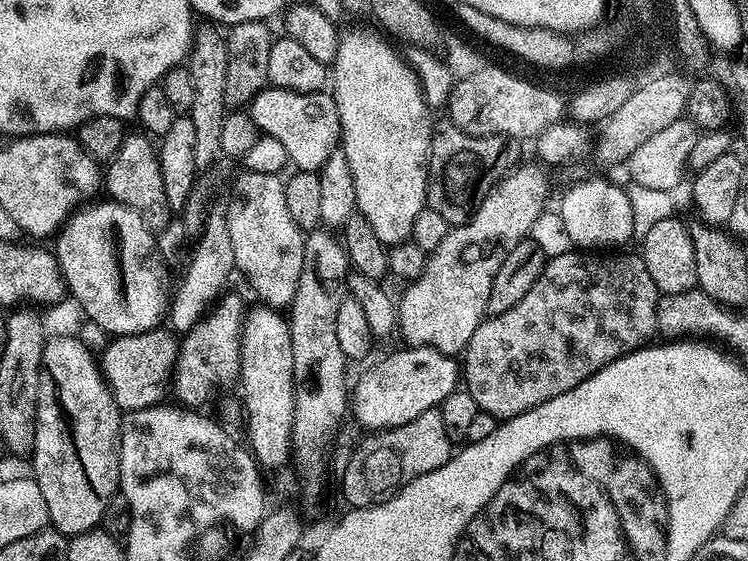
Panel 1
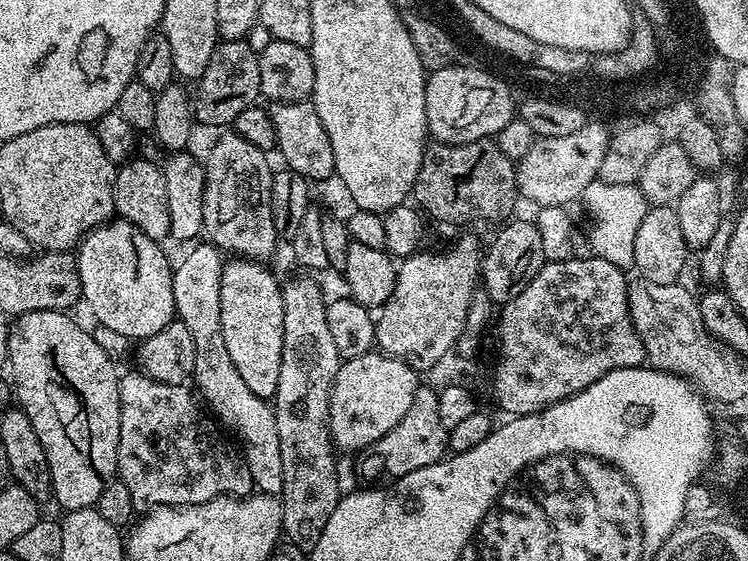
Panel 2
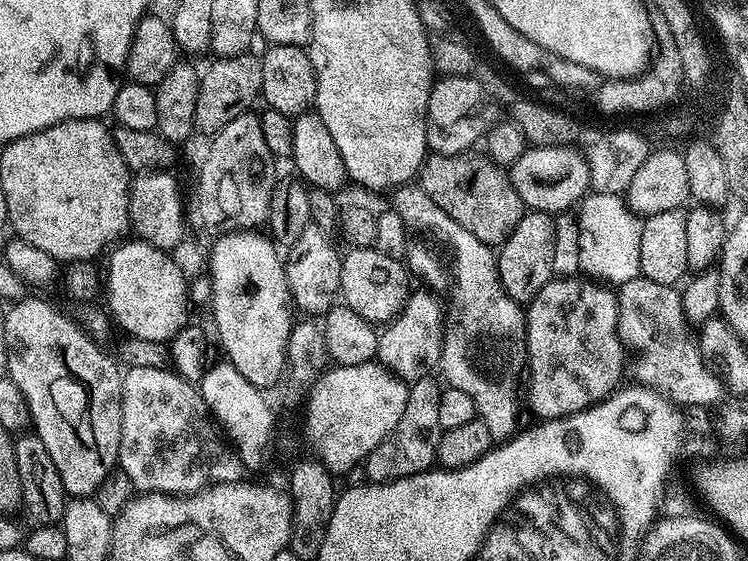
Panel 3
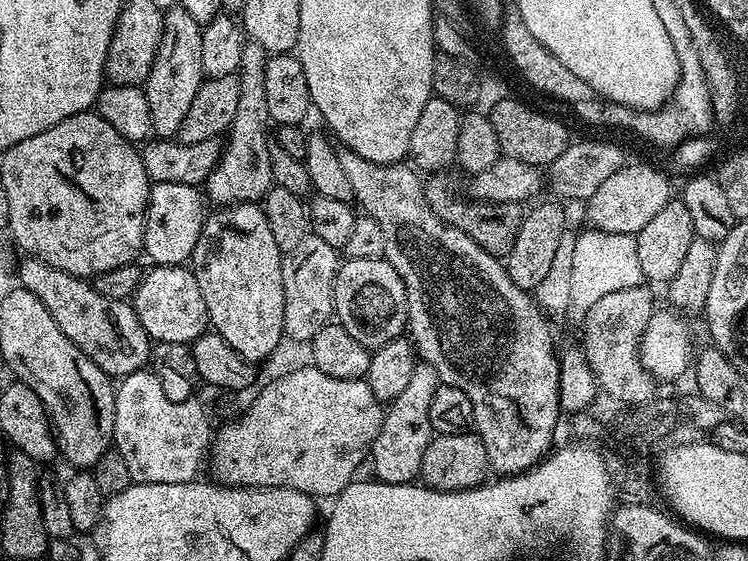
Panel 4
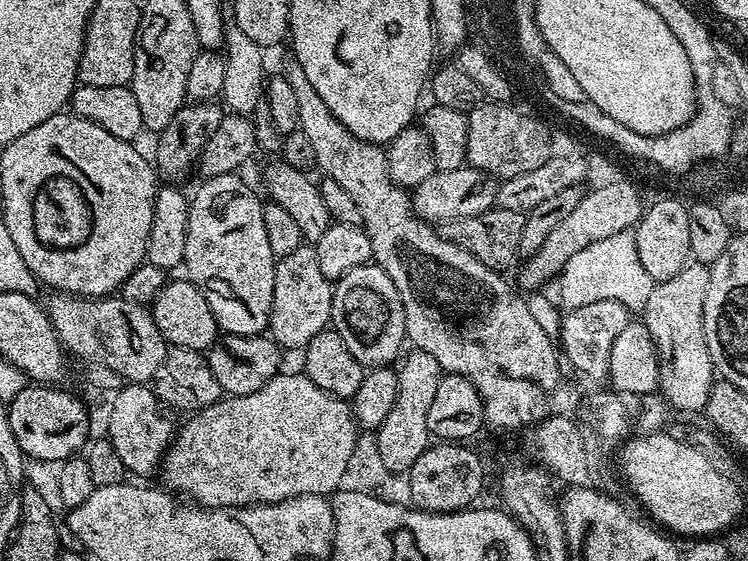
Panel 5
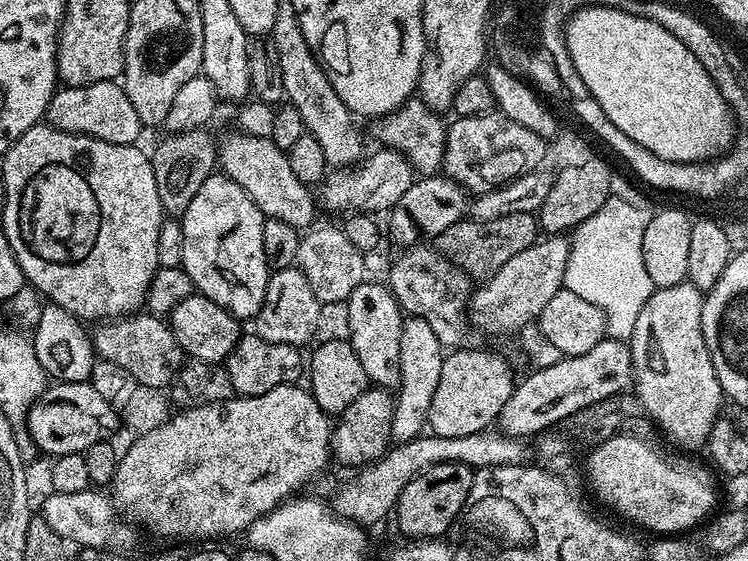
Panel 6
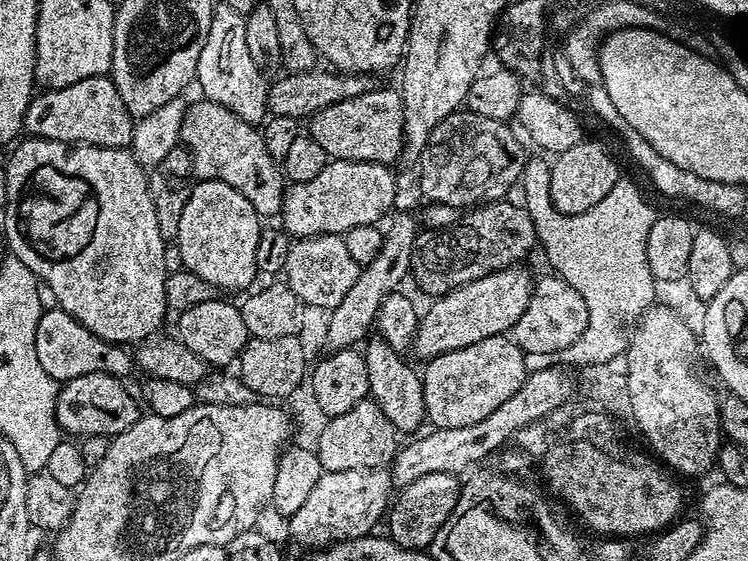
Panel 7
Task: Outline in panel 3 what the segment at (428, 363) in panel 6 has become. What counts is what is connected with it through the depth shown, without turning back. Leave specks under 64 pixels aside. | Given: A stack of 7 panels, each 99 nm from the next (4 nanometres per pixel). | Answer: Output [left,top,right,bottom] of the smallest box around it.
[362,375,442,484]

